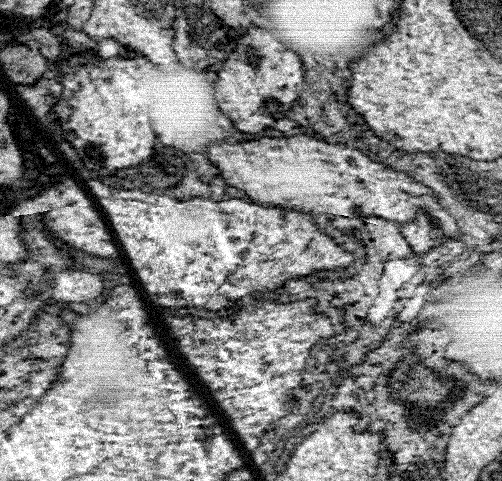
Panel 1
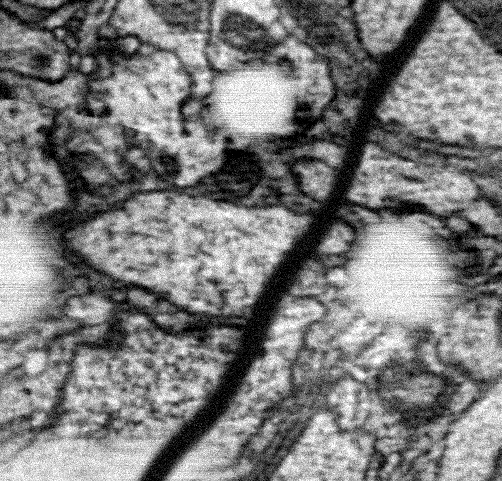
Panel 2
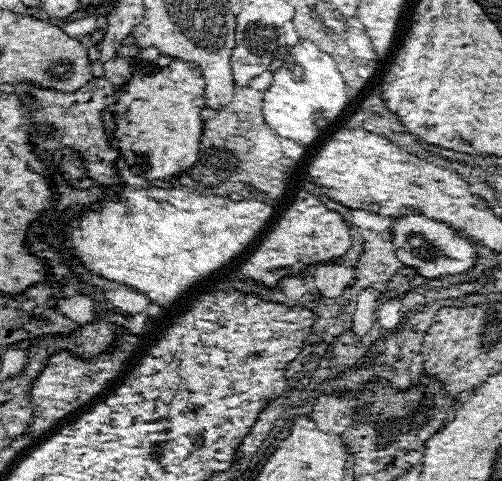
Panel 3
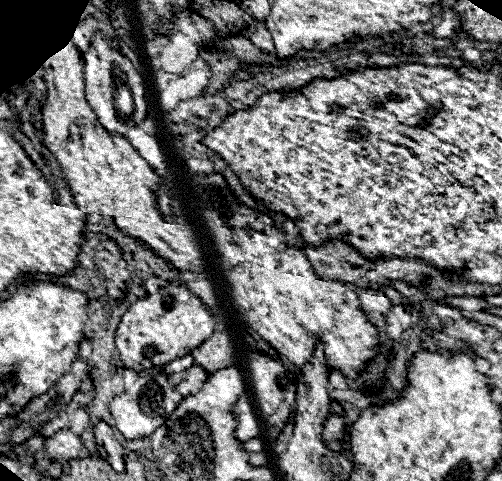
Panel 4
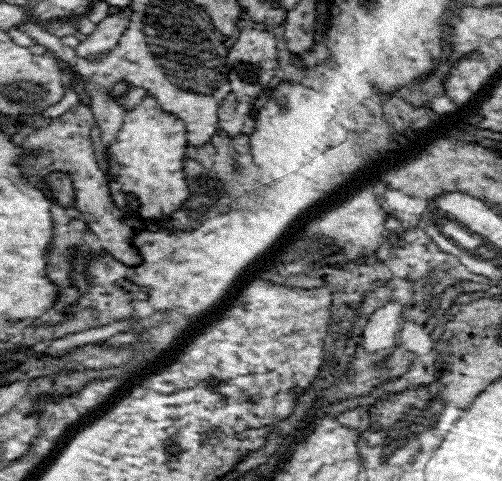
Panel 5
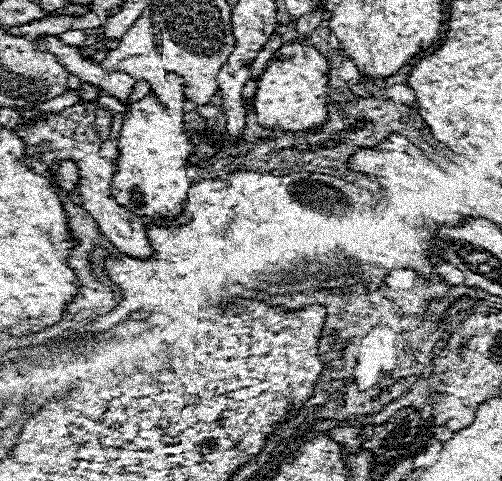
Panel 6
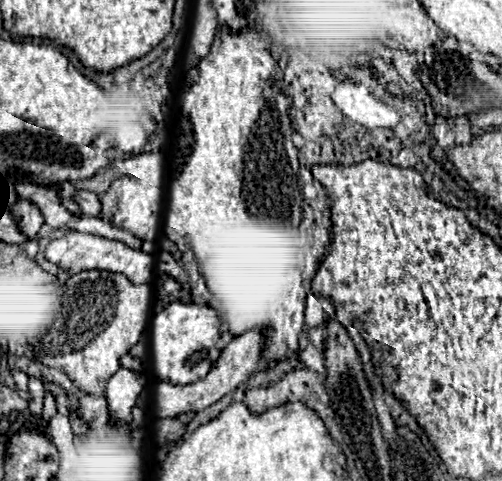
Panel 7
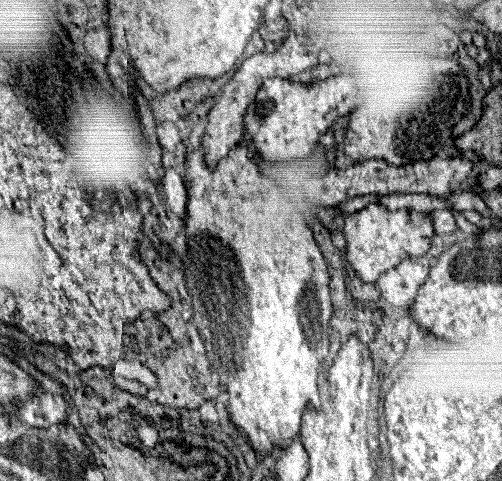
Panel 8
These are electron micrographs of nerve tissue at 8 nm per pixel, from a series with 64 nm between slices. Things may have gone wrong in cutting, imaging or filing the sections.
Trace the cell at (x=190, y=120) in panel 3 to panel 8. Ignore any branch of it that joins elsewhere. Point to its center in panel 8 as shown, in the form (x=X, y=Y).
(x=284, y=123)

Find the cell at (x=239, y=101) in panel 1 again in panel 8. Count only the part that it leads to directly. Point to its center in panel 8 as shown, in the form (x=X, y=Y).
(x=374, y=240)

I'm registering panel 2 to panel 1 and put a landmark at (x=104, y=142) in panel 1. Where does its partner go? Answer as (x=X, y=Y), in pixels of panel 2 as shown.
(x=173, y=144)

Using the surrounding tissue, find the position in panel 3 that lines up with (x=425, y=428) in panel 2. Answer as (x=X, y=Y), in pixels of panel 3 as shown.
(x=411, y=427)

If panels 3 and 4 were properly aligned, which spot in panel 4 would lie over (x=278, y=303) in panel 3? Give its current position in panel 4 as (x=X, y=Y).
(x=221, y=166)

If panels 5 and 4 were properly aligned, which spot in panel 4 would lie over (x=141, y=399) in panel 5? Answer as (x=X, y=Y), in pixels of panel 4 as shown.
(x=433, y=157)

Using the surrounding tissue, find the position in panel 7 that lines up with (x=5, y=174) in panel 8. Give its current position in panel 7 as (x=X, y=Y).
(x=454, y=373)

